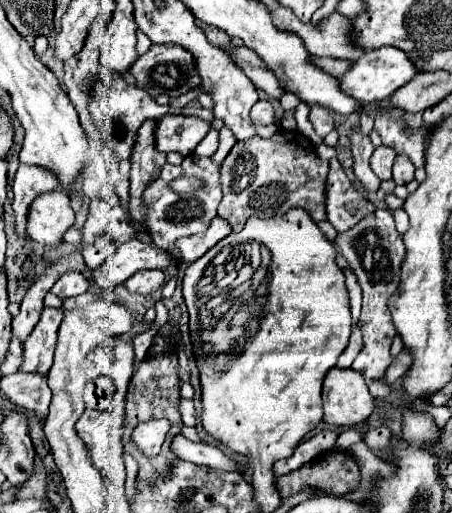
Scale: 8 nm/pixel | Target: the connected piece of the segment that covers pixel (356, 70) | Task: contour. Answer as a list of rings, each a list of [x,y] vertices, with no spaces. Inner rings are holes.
[[[379,47],[379,49],[363,53],[357,61],[353,61],[351,67],[343,75],[337,77],[337,81],[339,81],[339,89],[347,93],[349,97],[353,97],[357,105],[363,107],[363,105],[389,97],[399,87],[403,87],[407,81],[411,81],[411,77],[415,77],[417,73],[419,71],[415,69],[415,65],[411,65],[411,59],[403,51],[395,47]]]

